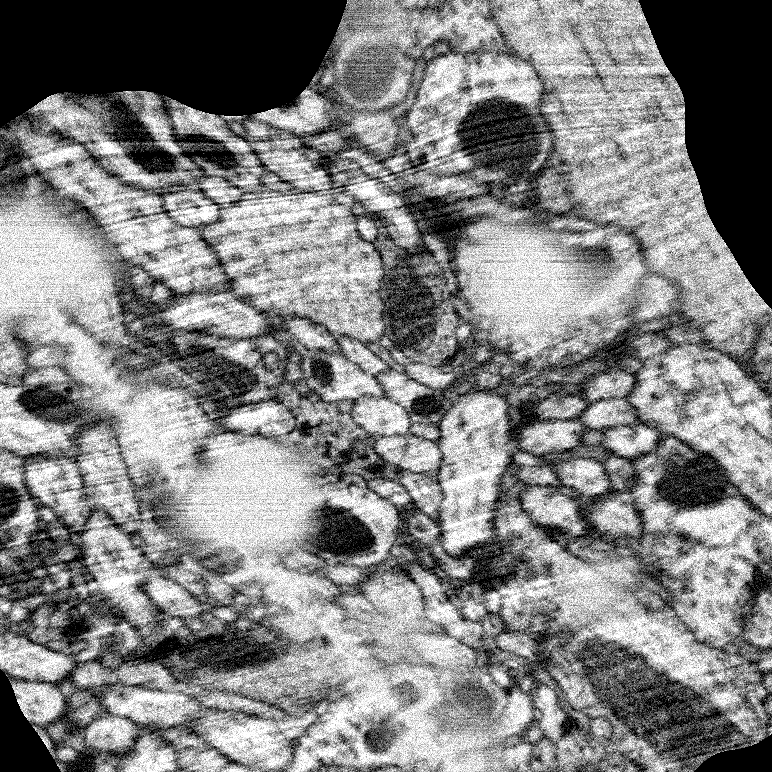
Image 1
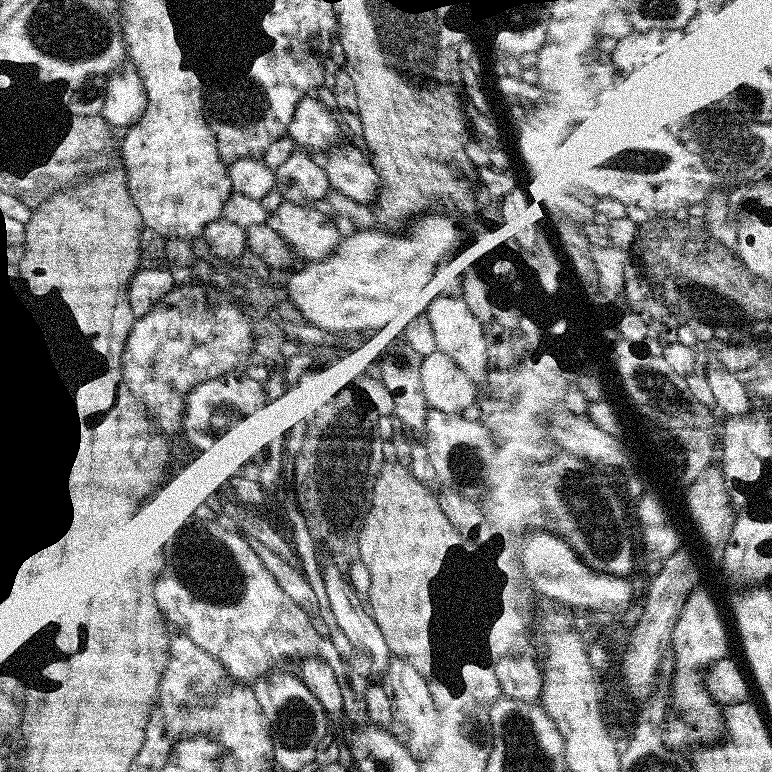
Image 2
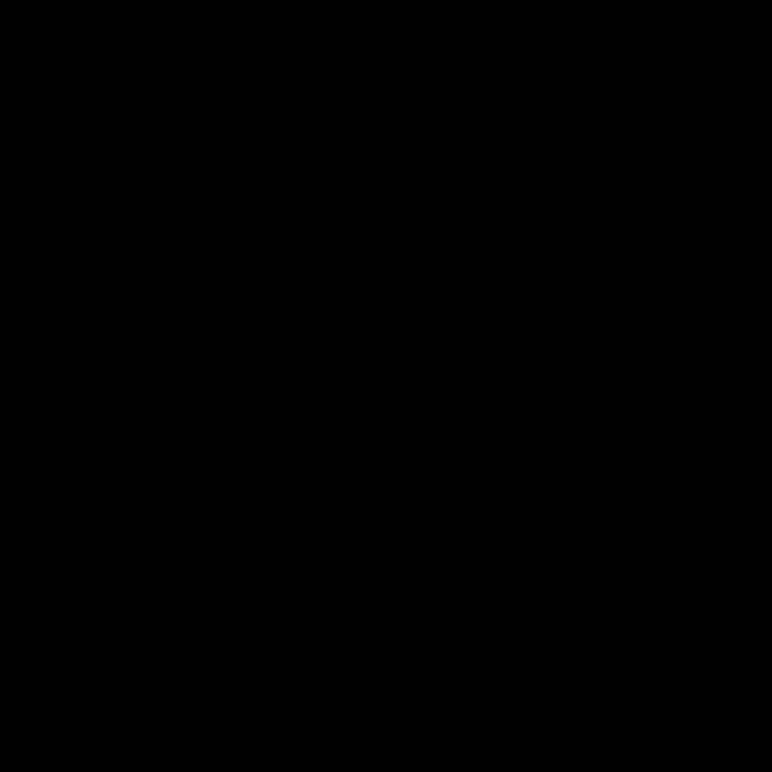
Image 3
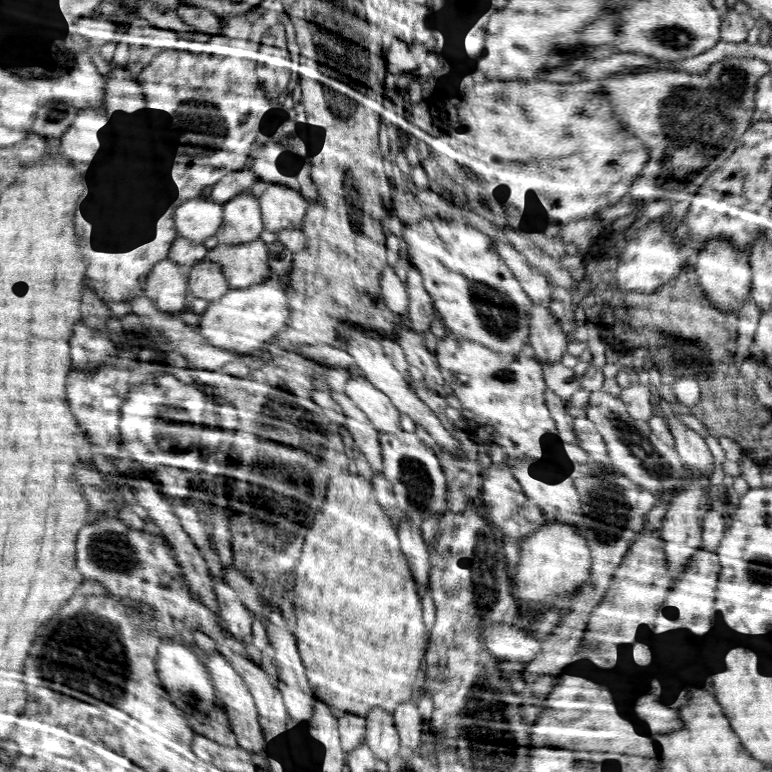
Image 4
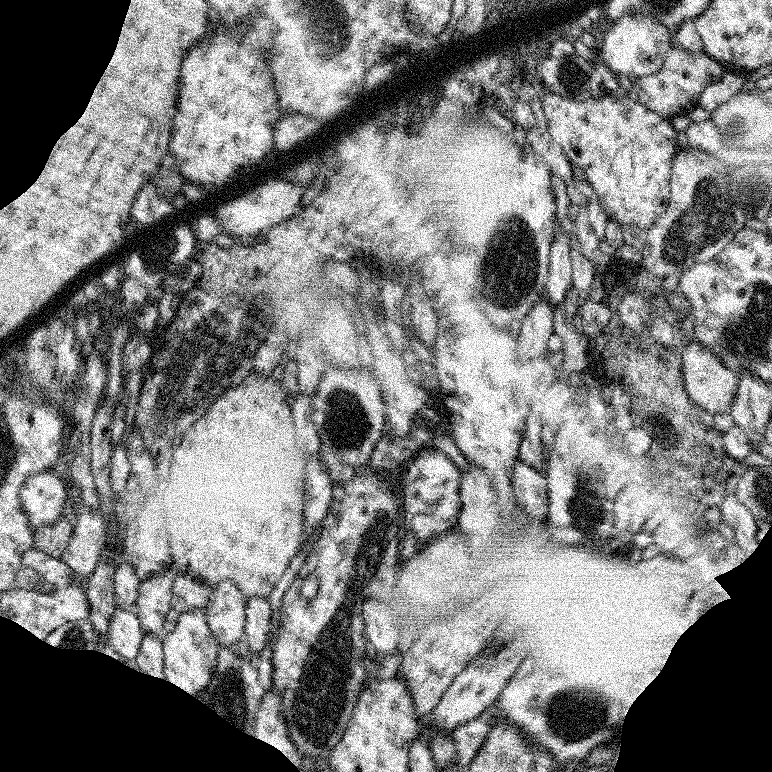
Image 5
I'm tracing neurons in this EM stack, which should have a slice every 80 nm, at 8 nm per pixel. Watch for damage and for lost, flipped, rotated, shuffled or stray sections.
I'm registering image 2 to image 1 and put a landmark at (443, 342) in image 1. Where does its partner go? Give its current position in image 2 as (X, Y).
(329, 411)

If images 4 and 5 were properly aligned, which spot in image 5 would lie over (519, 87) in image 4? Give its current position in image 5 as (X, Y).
(649, 118)

